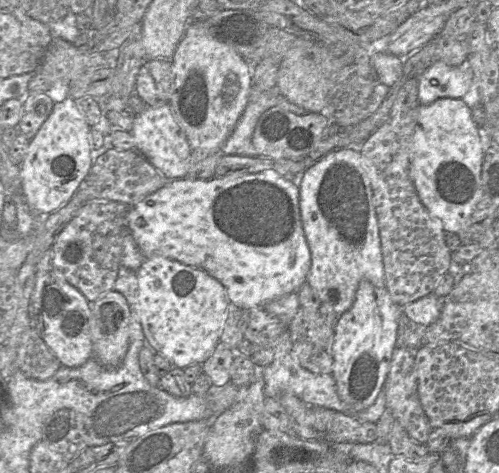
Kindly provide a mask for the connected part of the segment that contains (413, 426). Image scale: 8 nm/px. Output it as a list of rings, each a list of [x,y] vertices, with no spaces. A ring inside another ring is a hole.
[[[408,347],[395,348],[384,385],[384,391],[386,396],[386,408],[390,410],[393,418],[399,421],[414,441],[425,445],[433,428],[421,406],[418,396],[415,351],[416,350]]]

